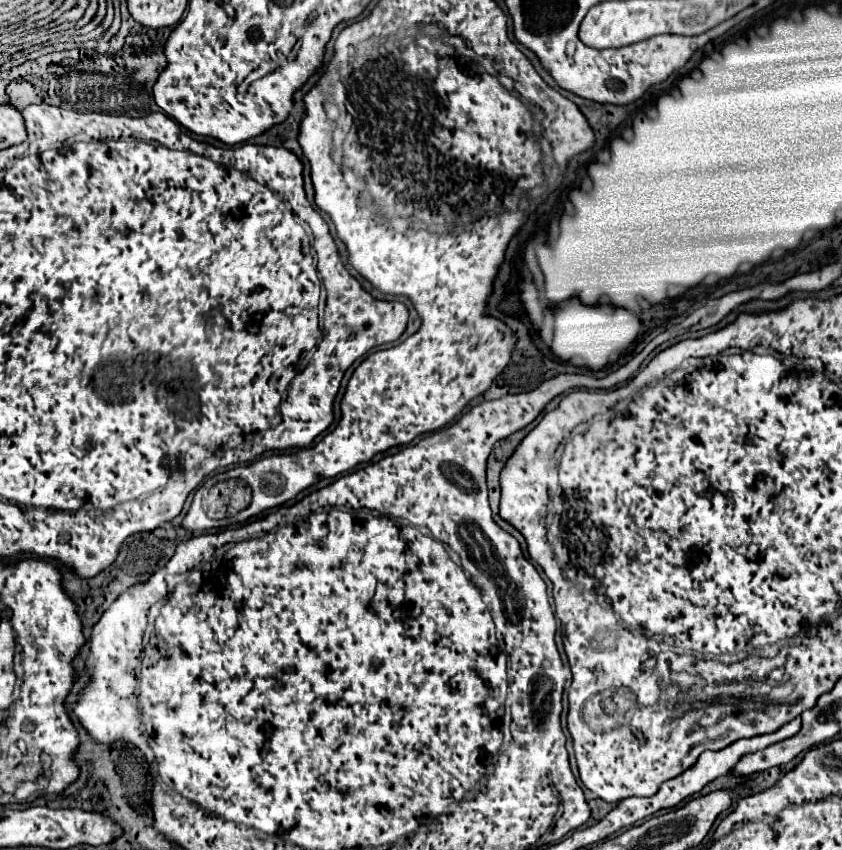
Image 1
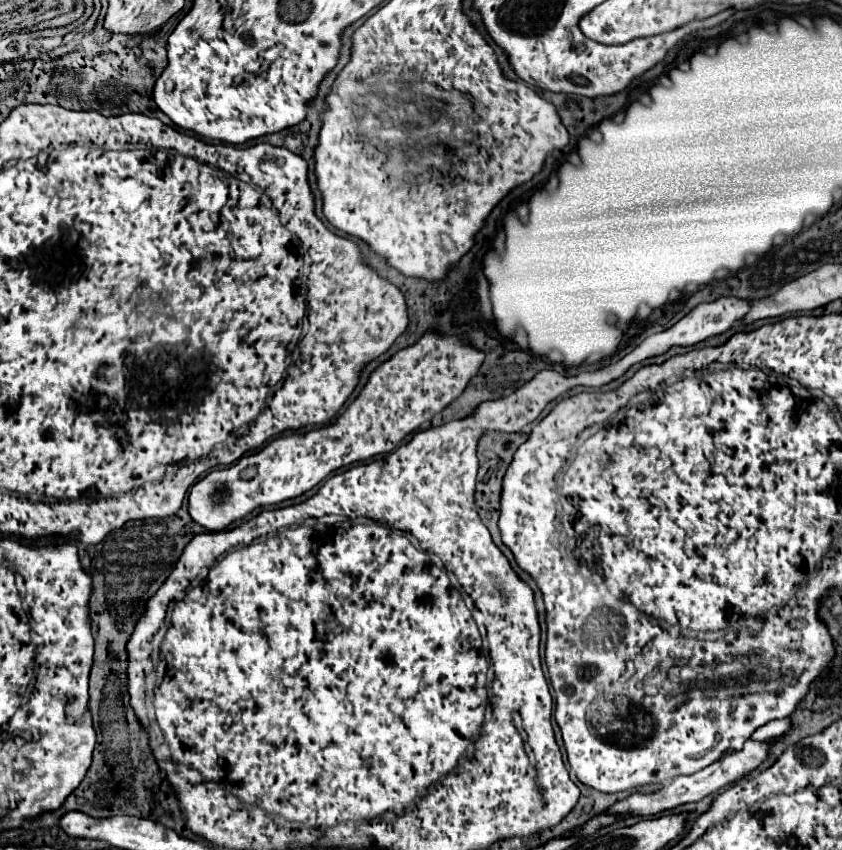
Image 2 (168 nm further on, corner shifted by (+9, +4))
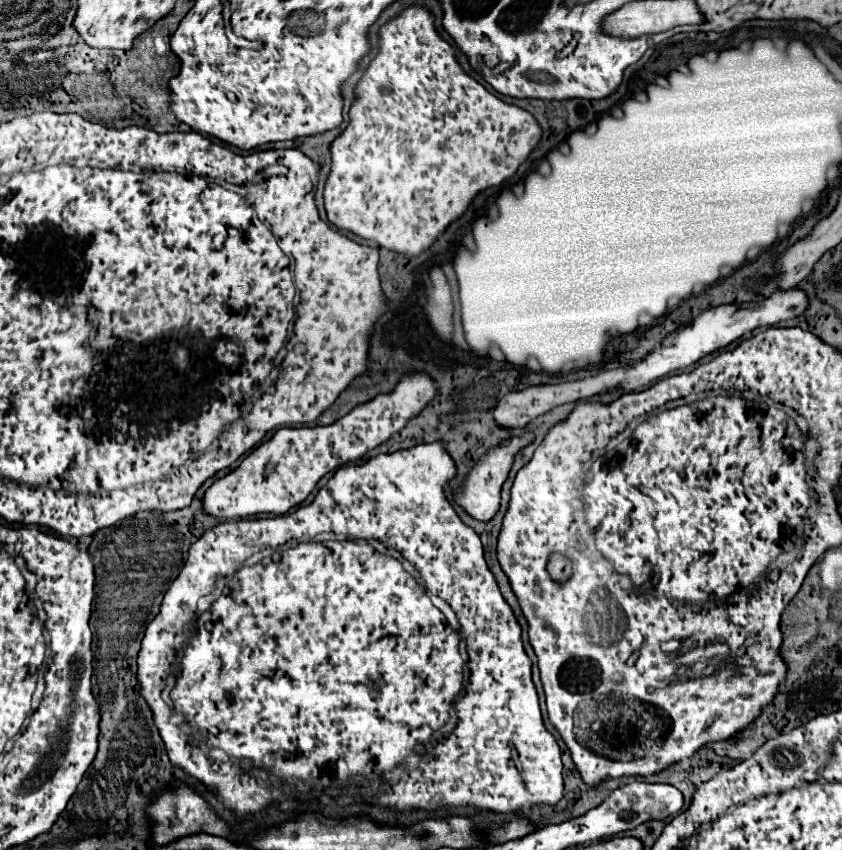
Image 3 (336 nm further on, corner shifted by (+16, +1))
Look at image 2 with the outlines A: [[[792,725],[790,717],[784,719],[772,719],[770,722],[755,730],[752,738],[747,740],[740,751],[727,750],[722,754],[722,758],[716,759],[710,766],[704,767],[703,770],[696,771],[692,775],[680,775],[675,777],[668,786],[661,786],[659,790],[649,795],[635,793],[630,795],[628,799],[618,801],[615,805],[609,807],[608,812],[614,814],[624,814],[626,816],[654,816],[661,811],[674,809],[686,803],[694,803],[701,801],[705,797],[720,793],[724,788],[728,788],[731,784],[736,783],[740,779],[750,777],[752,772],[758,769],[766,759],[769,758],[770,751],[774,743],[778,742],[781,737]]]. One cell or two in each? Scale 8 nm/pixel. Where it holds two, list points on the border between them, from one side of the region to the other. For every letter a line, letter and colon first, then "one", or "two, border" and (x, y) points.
A: two, border (751, 739), (766, 740), (773, 737), (778, 739)

